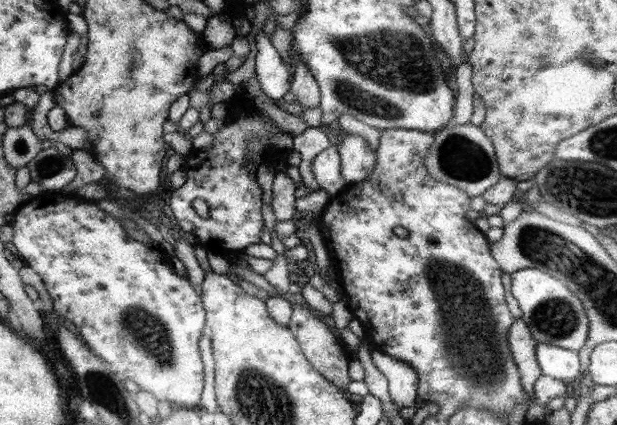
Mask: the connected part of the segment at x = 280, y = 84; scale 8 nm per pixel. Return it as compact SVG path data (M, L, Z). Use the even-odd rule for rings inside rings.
M262 30L249 40L256 48L255 77L262 93L272 100L282 99L289 92L288 69Z

